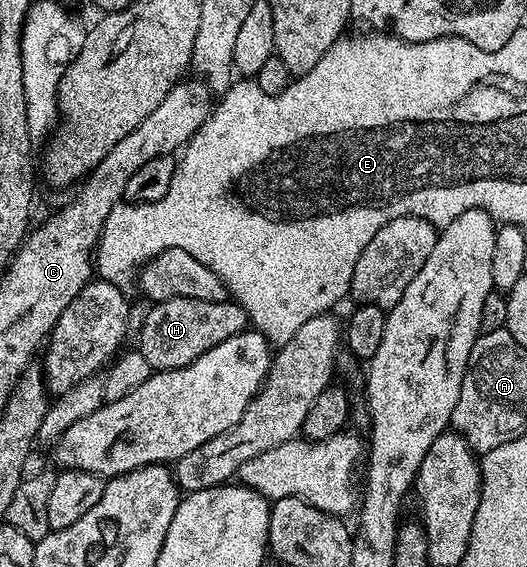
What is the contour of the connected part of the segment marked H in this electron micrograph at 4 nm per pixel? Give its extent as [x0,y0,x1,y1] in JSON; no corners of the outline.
[137,298,249,372]

